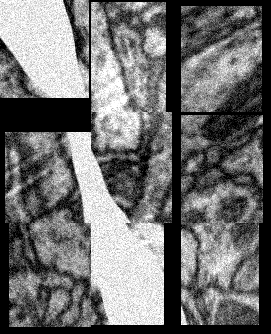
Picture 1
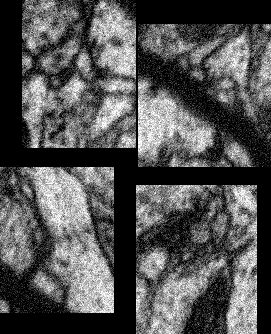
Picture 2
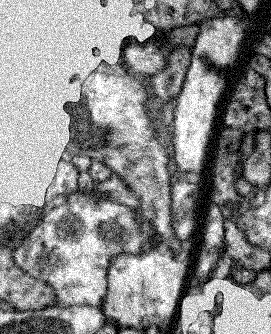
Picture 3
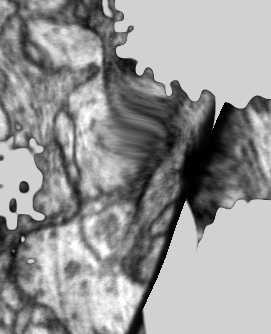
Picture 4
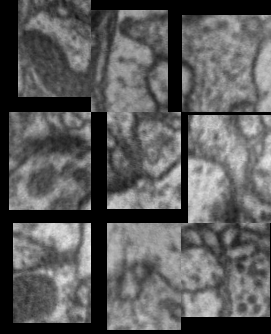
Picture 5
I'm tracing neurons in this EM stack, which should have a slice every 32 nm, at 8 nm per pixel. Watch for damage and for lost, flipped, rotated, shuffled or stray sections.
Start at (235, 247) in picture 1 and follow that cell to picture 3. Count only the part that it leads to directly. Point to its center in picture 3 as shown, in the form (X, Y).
(67, 247)

